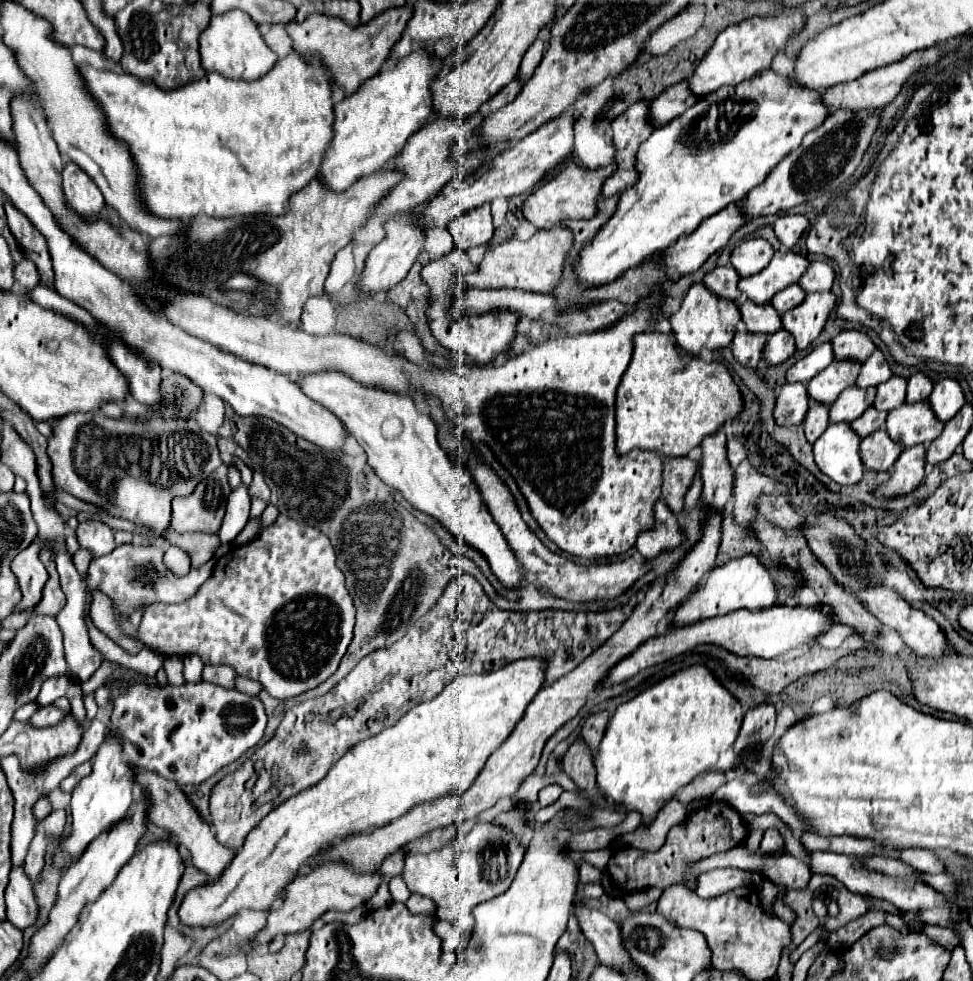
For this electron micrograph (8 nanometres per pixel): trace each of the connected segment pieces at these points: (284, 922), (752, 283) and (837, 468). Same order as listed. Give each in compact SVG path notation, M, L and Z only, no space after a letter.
M323 863L321 867L317 867L315 871L311 871L307 875L297 875L285 887L283 905L279 909L271 909L267 913L267 925L255 935L255 939L251 941L251 947L269 943L279 933L287 935L287 933L305 931L317 917L321 917L329 909L349 911L353 907L363 905L367 899L371 899L371 895L377 891L381 881L383 881L383 877L379 873L357 875L345 863Z
M777 251L773 255L771 263L763 271L741 279L739 289L747 299L751 299L755 303L771 301L771 297L777 291L793 285L805 273L807 265L809 265L809 261L797 253Z
M849 423L829 425L827 431L813 443L817 467L839 485L859 483L863 473L859 443L861 439L849 431Z

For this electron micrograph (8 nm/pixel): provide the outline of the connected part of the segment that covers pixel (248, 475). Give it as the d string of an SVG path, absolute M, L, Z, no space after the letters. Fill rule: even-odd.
M234 457L231 463L240 471L242 483L247 486L250 485L253 480L252 469L237 457Z

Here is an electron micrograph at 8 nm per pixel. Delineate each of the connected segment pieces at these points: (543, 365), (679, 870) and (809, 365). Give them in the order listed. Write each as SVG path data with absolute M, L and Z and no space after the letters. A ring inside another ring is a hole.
M661 291L641 301L629 315L625 315L609 329L577 337L561 335L557 339L537 343L529 351L513 355L501 365L457 365L433 371L427 371L421 365L407 361L403 355L389 353L351 335L309 335L299 327L293 329L287 323L261 315L237 313L193 293L169 295L169 301L161 311L173 325L181 327L189 335L197 335L199 339L205 339L221 351L229 351L249 363L265 365L283 375L297 377L323 371L339 371L365 387L377 387L381 391L411 397L437 397L441 401L443 415L453 427L453 431L463 431L473 443L485 443L493 451L495 459L511 473L529 505L533 519L539 523L545 535L561 551L595 561L629 551L643 531L651 531L655 527L653 509L661 497L663 459L659 453L637 449L621 457L617 455L615 391L631 361L631 339L635 333L643 333L649 329L649 317L657 315L653 307L657 307L659 299Z
M710 802L688 818L669 831L667 843L659 851L647 853L639 849L617 849L607 865L607 871L615 879L615 883L623 891L643 891L645 887L667 889L671 885L685 885L689 889L697 889L697 873L689 871L691 865L695 861L701 861L721 851L729 851L745 843L749 835L747 823L741 819L741 815L735 815L735 809L725 802ZM629 885L645 885L645 887L629 887Z
M829 343L815 347L809 355L799 359L793 367L787 369L787 383L809 383L817 373L821 373L833 361L833 351Z

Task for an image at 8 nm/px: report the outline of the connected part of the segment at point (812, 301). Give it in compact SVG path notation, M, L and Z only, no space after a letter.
M825 291L809 293L799 307L783 313L783 329L795 337L797 351L807 349L819 337L833 307L835 295L831 291Z

